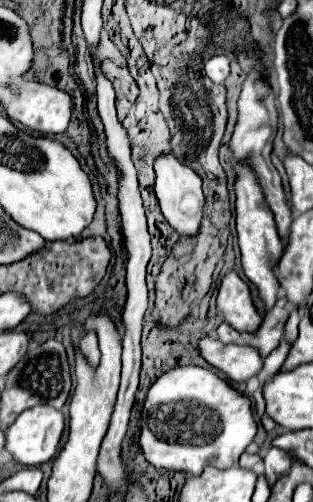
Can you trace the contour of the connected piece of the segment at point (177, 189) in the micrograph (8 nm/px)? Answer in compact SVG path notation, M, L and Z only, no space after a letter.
M175 152L161 154L155 160L155 194L161 204L161 212L165 214L167 222L179 232L179 234L197 234L199 222L201 222L201 212L205 204L205 196L201 192L201 178L197 172L193 172L183 160L175 156Z

